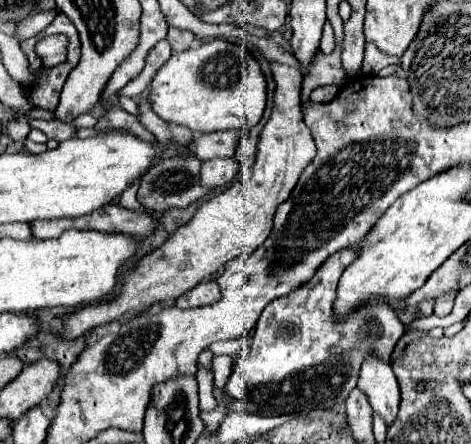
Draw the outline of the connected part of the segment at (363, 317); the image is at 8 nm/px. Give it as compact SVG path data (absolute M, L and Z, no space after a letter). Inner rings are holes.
M353 247L331 255L309 283L265 307L255 325L251 347L235 357L233 373L225 385L227 395L243 401L251 413L259 415L331 409L343 403L357 385L361 359L369 351L389 361L395 343L405 333L393 307L377 301L351 313L345 323L335 321L333 301L337 283L353 255L357 255Z

